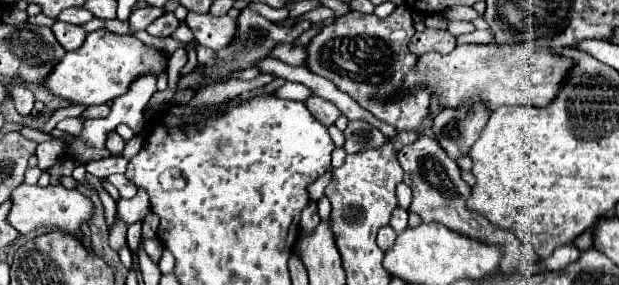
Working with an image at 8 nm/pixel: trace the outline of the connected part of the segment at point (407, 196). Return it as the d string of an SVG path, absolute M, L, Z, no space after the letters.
M400 183L396 187L396 197L398 197L398 203L400 203L402 209L410 207L410 203L412 203L412 191L410 191L410 187L406 183Z

